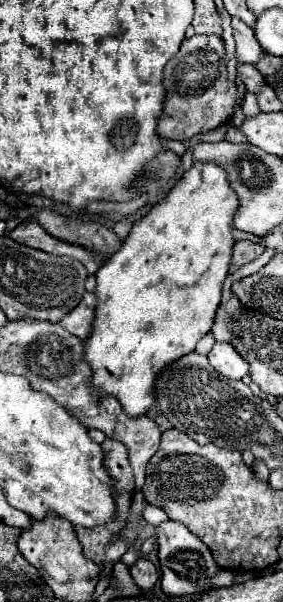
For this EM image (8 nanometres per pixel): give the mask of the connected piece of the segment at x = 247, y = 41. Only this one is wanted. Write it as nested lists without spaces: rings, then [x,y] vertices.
[[[233,18],[231,26],[233,26],[235,42],[237,42],[237,56],[241,58],[241,62],[257,64],[265,56],[265,52],[257,44],[257,38],[255,38],[253,30],[243,20],[239,20],[239,18]]]

